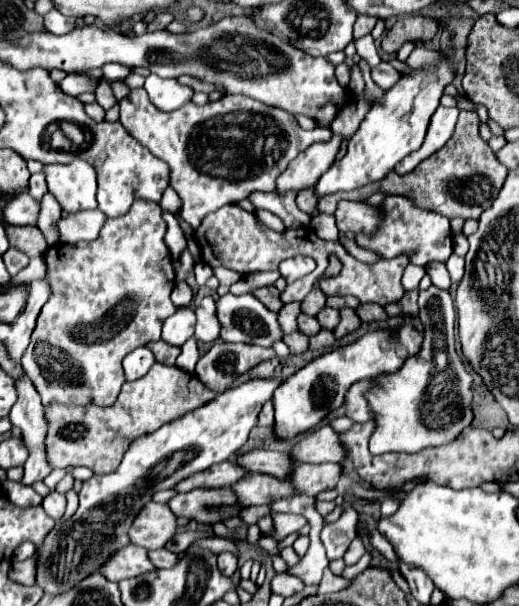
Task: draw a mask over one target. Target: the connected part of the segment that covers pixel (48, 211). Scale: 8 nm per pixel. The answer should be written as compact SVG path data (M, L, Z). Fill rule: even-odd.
M45 193L45 197L43 197L43 235L45 235L49 247L59 243L59 231L55 231L55 223L61 219L61 213L63 211L61 211L59 203L53 199L53 195Z

